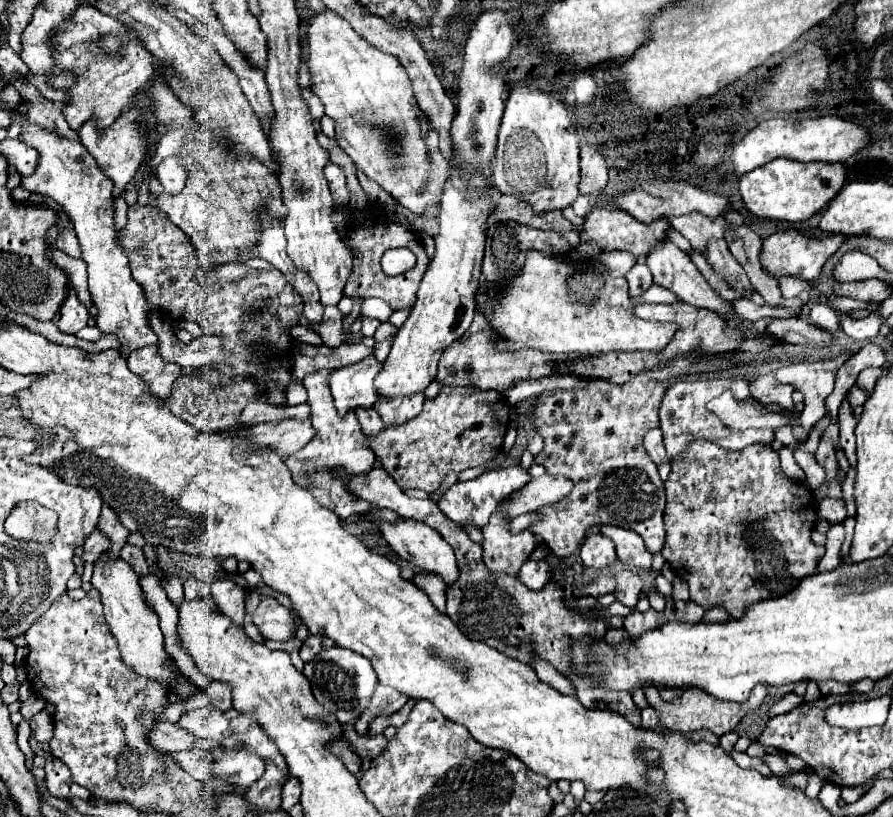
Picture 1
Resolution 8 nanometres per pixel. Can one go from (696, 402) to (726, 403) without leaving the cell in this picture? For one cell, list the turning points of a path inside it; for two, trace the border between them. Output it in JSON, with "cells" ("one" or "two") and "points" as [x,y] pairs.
{"cells":"two","points":[[723,423],[708,408],[714,397],[730,390],[734,392],[738,399],[746,400]]}

